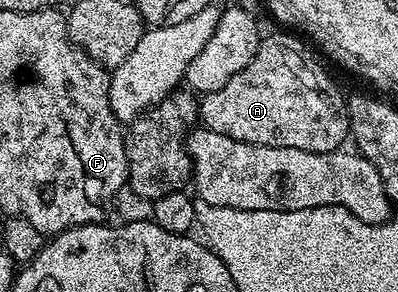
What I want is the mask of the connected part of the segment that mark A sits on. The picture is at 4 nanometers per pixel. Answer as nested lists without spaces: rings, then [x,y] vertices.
[[[285,32],[287,34],[269,34],[266,33],[262,37],[259,48],[255,52],[255,56],[251,60],[251,64],[247,64],[247,68],[243,68],[243,72],[235,72],[235,76],[231,76],[231,80],[227,80],[227,84],[223,88],[219,88],[215,92],[204,95],[199,102],[199,118],[203,123],[204,129],[211,132],[223,132],[223,136],[231,136],[231,140],[243,140],[247,144],[267,144],[268,146],[278,146],[279,148],[299,148],[303,152],[319,152],[326,154],[332,150],[342,149],[344,138],[350,137],[349,133],[349,108],[347,105],[346,95],[341,95],[341,90],[335,83],[329,79],[329,74],[313,59],[313,54],[296,38],[296,33]]]

